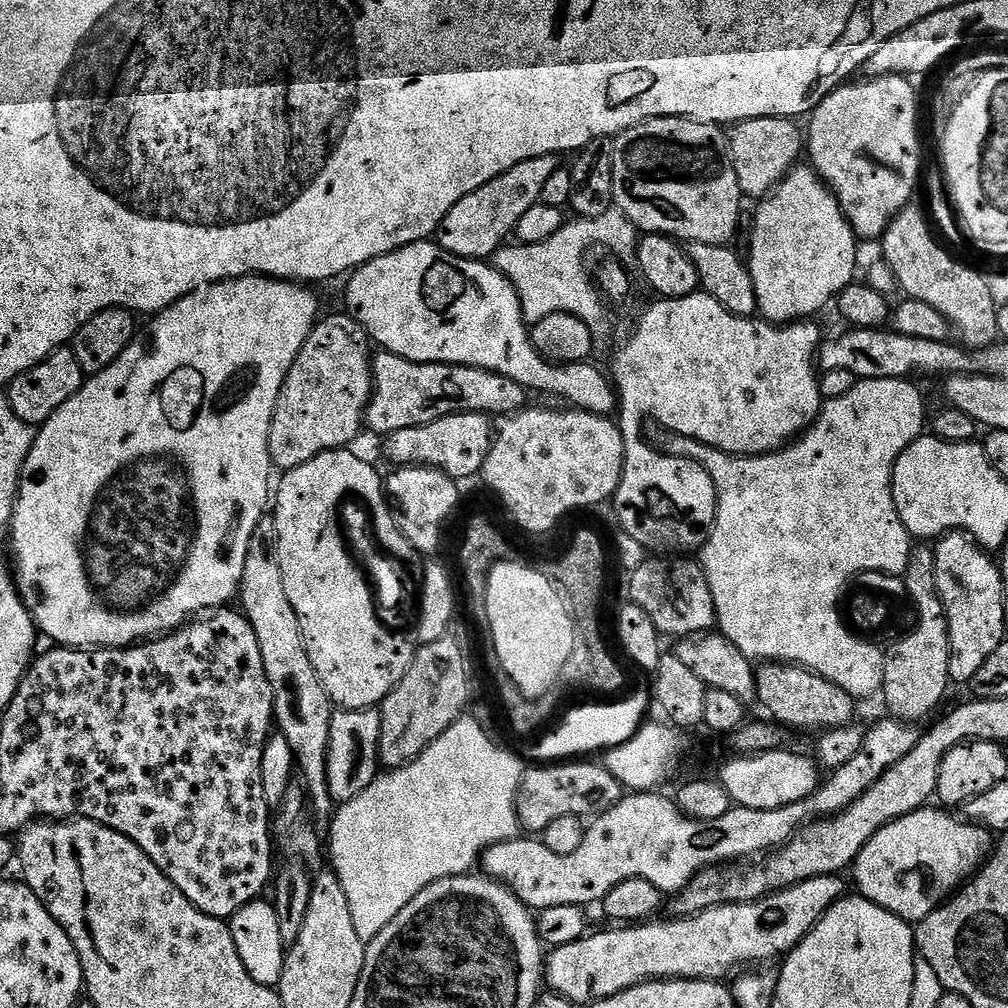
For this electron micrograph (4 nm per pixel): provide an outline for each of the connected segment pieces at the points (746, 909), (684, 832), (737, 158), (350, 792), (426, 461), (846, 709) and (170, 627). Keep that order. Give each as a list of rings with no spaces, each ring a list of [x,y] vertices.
[[[839,875],[819,876],[789,888],[781,888],[778,892],[746,904],[717,904],[693,916],[668,920],[656,918],[635,926],[612,926],[609,932],[596,932],[593,936],[592,933],[585,934],[578,942],[570,942],[570,946],[558,946],[547,953],[544,979],[551,991],[566,998],[574,1006],[591,1006],[599,1000],[609,1000],[611,996],[637,988],[649,980],[727,981],[733,973],[745,966],[764,966],[760,964],[767,960],[779,961],[792,952],[794,946],[798,946],[798,942],[802,942],[808,931],[820,921],[822,914],[826,914],[826,910],[830,910],[830,906],[845,895],[846,888],[840,879]]]
[[[895,718],[883,719],[878,721],[873,728],[869,727],[865,731],[862,750],[858,750],[858,754],[854,754],[854,758],[850,758],[846,766],[831,773],[827,777],[828,781],[825,779],[816,792],[810,794],[805,800],[794,802],[793,805],[774,810],[734,806],[729,812],[722,814],[722,818],[691,820],[689,816],[684,815],[671,795],[659,796],[660,792],[656,790],[633,791],[625,795],[624,799],[618,801],[613,808],[600,813],[587,825],[582,846],[578,846],[574,854],[554,854],[554,850],[547,848],[543,839],[540,838],[517,838],[498,842],[482,853],[483,875],[491,876],[498,883],[504,884],[524,905],[533,910],[571,904],[599,905],[606,898],[606,894],[614,890],[614,886],[627,880],[654,882],[654,886],[658,886],[660,892],[675,894],[682,891],[698,873],[727,865],[724,864],[727,860],[744,862],[749,858],[771,853],[775,849],[784,847],[805,824],[821,818],[831,818],[846,806],[854,803],[864,791],[874,786],[874,782],[878,782],[878,778],[882,778],[882,774],[886,774],[886,770],[890,770],[890,766],[894,766],[894,762],[900,762],[902,758],[906,758],[906,754],[910,754],[910,750],[914,750],[914,746],[920,741],[921,733],[915,727]]]
[[[763,116],[742,120],[731,129],[728,154],[732,158],[734,174],[738,174],[738,186],[745,197],[767,197],[799,161],[796,159],[802,156],[802,132],[792,124],[795,123],[783,116]]]
[[[376,708],[336,710],[330,722],[328,781],[333,801],[343,802],[362,794],[378,775],[380,758],[380,714]]]
[[[463,412],[446,418],[438,418],[422,426],[410,426],[406,430],[391,432],[383,441],[384,452],[392,466],[413,468],[437,468],[457,482],[479,477],[492,449],[493,421],[483,412]]]
[[[764,662],[755,669],[756,700],[777,725],[801,728],[804,732],[816,732],[829,728],[841,728],[853,723],[857,701],[842,686],[834,686],[826,678],[814,674],[798,664]]]
[[[254,275],[240,276],[237,280],[220,280],[217,284],[203,284],[201,288],[191,292],[189,296],[183,296],[181,300],[171,304],[169,308],[163,308],[161,312],[155,313],[149,319],[152,321],[145,328],[143,325],[137,331],[136,337],[130,342],[130,346],[126,346],[126,350],[122,350],[122,354],[109,368],[102,370],[94,377],[85,379],[84,385],[78,390],[78,394],[74,394],[74,398],[70,398],[70,402],[62,402],[62,406],[58,406],[58,410],[54,410],[54,414],[50,414],[48,421],[39,425],[34,438],[34,446],[30,446],[30,454],[20,472],[20,490],[16,494],[16,505],[12,515],[10,545],[12,544],[12,556],[16,559],[14,583],[19,591],[20,599],[24,601],[28,613],[32,615],[32,621],[36,624],[37,629],[43,635],[45,632],[52,639],[52,642],[65,648],[87,648],[89,650],[93,648],[127,648],[141,642],[151,641],[153,638],[159,638],[181,627],[189,618],[195,617],[197,614],[207,613],[209,610],[223,609],[225,606],[231,605],[228,604],[231,600],[235,601],[237,599],[243,582],[244,571],[246,570],[246,560],[252,536],[261,520],[265,519],[264,507],[267,504],[269,507],[270,504],[268,479],[271,478],[272,472],[274,473],[274,465],[268,449],[268,435],[270,434],[270,422],[274,418],[274,410],[278,402],[278,394],[282,390],[290,366],[294,366],[306,338],[311,334],[312,329],[316,327],[318,317],[321,315],[320,304],[316,301],[316,296],[312,292],[315,291],[311,287],[299,282]]]

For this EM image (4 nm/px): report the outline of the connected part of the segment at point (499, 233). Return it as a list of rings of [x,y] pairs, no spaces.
[[[543,156],[530,158],[526,162],[518,162],[506,174],[486,182],[486,186],[478,186],[470,194],[466,194],[446,214],[438,229],[438,243],[444,251],[452,256],[460,256],[463,260],[487,261],[506,244],[515,233],[518,222],[522,222],[522,214],[530,210],[530,206],[540,203],[542,186],[550,179],[550,174],[562,166],[560,156]]]

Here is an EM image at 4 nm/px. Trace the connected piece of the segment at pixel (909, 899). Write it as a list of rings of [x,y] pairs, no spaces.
[[[922,807],[880,828],[878,834],[874,834],[874,838],[870,838],[866,846],[862,846],[855,864],[850,869],[850,875],[856,879],[855,891],[859,895],[909,922],[924,920],[934,909],[940,907],[965,881],[976,875],[994,848],[994,836],[988,829],[959,815],[951,816],[948,813],[951,811],[943,807],[932,807]]]

